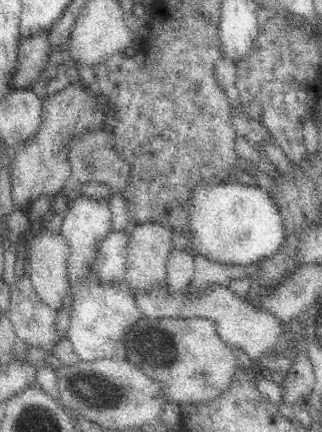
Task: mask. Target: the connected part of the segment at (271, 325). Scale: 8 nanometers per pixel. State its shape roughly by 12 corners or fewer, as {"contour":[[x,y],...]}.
{"contour":[[166,279],[130,288],[141,316],[209,319],[254,364],[280,319],[227,284],[172,293]]}

